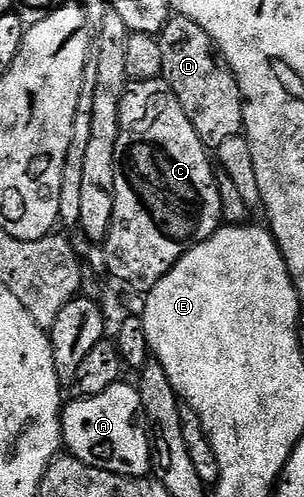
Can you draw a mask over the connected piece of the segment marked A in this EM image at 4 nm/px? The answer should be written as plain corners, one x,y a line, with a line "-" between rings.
119,380
96,396
71,401
71,406
67,405
60,414
65,453
106,476
126,476
130,474
129,470
136,469
138,453
142,450
142,430
138,427
139,391
135,390
126,380

